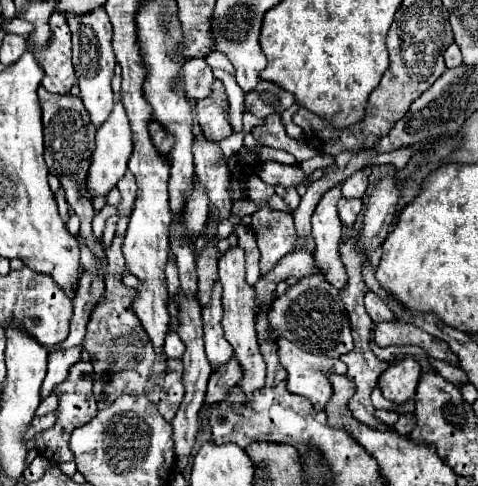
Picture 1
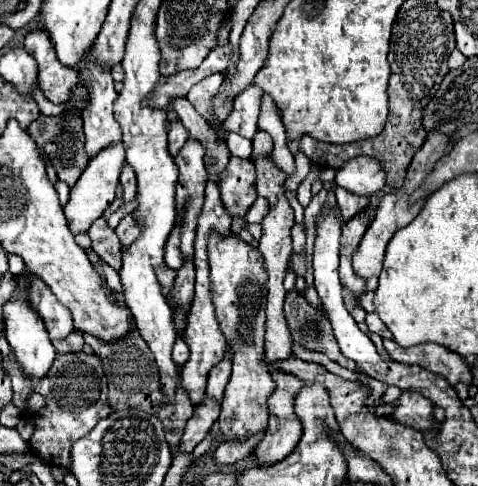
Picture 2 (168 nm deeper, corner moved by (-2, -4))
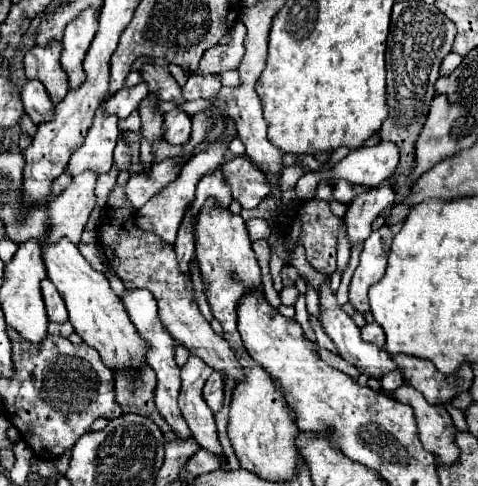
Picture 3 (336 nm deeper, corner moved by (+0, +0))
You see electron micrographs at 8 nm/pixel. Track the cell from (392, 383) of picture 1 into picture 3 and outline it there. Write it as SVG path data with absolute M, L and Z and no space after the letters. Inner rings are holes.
M400 385L392 397L400 403L408 403L414 409L420 441L426 451L434 453L442 465L458 463L456 427L444 405L430 405L420 391L410 385Z

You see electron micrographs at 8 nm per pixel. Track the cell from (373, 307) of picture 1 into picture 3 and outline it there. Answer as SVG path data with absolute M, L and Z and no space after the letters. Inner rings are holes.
M370 323L370 325L364 325L362 327L362 339L364 341L368 341L368 343L374 343L376 347L384 347L384 331L382 331L382 327L378 325L378 323Z

